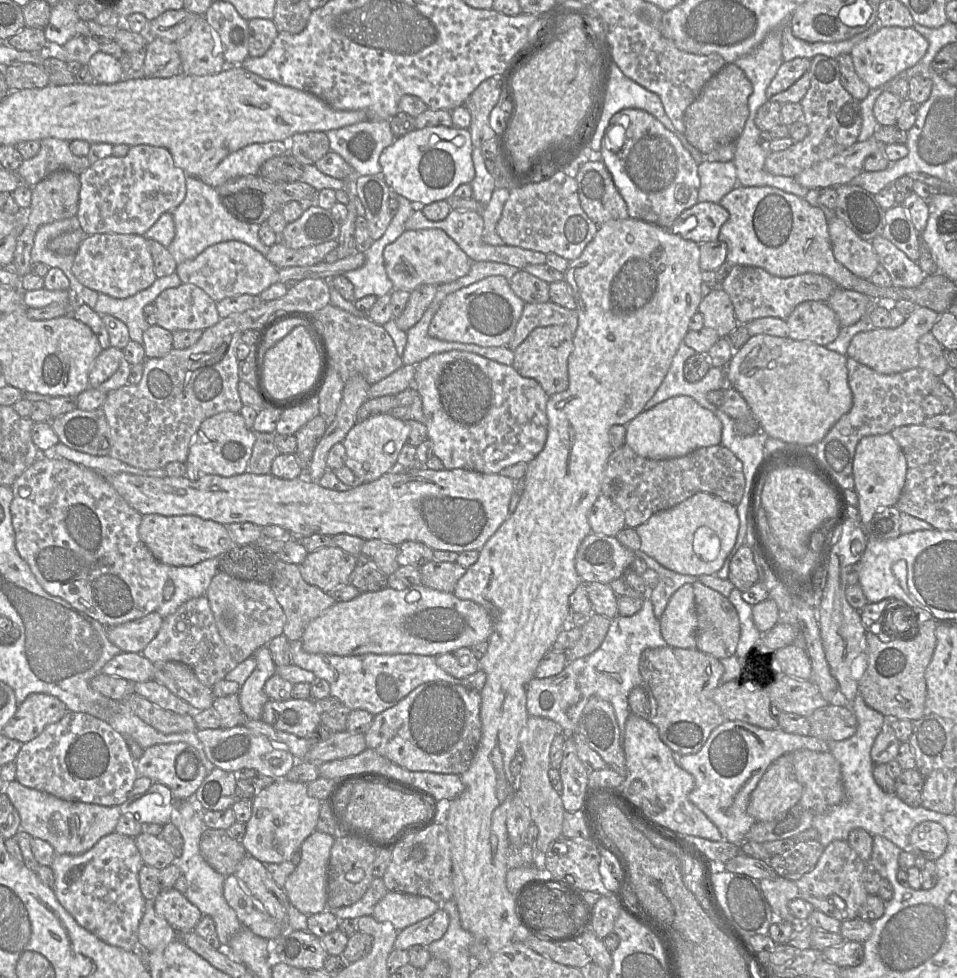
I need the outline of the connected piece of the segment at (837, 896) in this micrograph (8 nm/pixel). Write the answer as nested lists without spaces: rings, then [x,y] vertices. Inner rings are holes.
[[[835,840],[828,844],[815,867],[804,874],[796,885],[799,897],[819,910],[841,922],[858,917],[858,912],[868,897],[862,875],[867,863],[862,861],[847,840]]]

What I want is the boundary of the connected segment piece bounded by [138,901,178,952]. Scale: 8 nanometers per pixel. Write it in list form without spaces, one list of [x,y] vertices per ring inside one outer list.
[[[147,902],[138,928],[138,941],[150,952],[164,948],[178,939],[178,933],[162,917],[157,915],[152,902]]]

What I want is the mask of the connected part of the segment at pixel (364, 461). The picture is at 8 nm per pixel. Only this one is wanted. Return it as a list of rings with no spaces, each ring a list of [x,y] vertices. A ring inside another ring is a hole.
[[[390,413],[377,414],[357,422],[343,440],[343,445],[346,449],[345,465],[363,483],[369,483],[380,478],[390,470],[396,469],[398,455],[402,447],[407,443],[410,432],[411,426],[409,421],[395,418]],[[389,441],[394,442],[395,449],[392,453],[384,451],[384,446]]]

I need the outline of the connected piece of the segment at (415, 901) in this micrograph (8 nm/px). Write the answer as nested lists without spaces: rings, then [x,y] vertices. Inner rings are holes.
[[[388,891],[374,906],[372,916],[378,922],[391,922],[400,931],[431,916],[440,907],[428,897]]]

